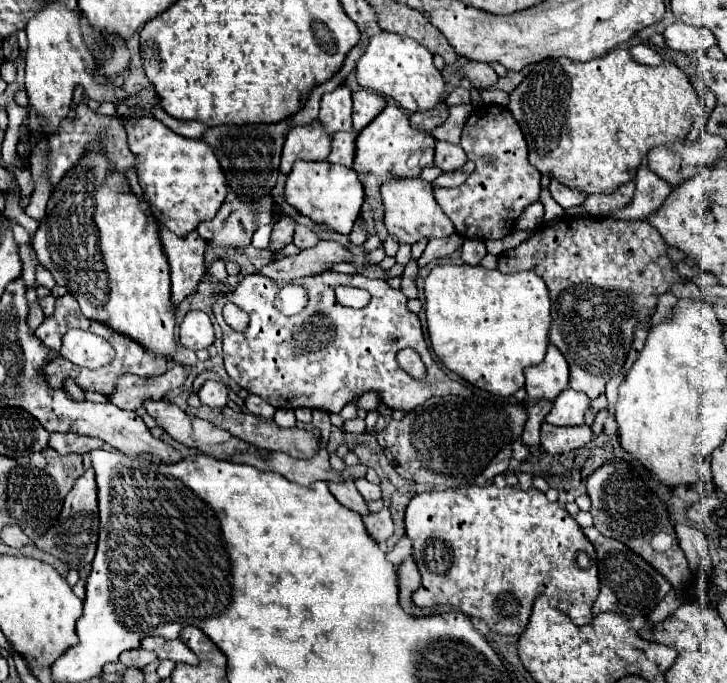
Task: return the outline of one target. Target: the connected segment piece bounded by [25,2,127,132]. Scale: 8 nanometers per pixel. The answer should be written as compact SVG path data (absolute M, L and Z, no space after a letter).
M43 2L33 18L29 18L25 32L27 32L27 66L25 66L25 86L31 104L35 106L37 114L47 118L45 132L53 132L55 126L67 116L73 92L77 86L83 88L85 96L97 102L117 102L127 94L113 86L105 76L95 74L95 58L87 50L83 42L83 34L79 28L79 14L69 10L63 2Z

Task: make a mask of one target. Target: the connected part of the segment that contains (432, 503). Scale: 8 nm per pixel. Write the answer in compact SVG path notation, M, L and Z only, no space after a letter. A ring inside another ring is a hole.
M485 484L485 486L469 486L469 488L459 488L459 490L443 490L443 492L421 492L417 496L411 498L409 506L407 506L407 512L405 512L405 530L407 530L407 536L411 538L413 542L413 558L417 562L417 568L423 576L423 584L421 588L413 594L413 602L415 606L419 608L427 608L427 606L439 606L439 604L451 604L455 608L459 608L463 614L467 616L475 616L475 618L481 618L493 632L499 632L499 634L521 634L529 622L529 614L531 614L531 608L533 608L533 600L539 596L539 594L547 594L549 598L555 600L555 606L565 612L577 626L585 626L587 622L591 622L593 614L591 614L591 606L595 602L595 598L599 596L599 578L597 578L597 566L595 566L595 548L593 544L585 538L585 534L581 532L581 526L575 522L575 518L571 518L567 514L567 510L559 508L557 502L549 502L545 498L543 492L531 488L531 490L519 490L519 488L511 488L511 486L505 486L505 488L497 488L495 484ZM579 552L587 552L589 558L591 558L591 566L587 570L579 568L577 564L577 554Z

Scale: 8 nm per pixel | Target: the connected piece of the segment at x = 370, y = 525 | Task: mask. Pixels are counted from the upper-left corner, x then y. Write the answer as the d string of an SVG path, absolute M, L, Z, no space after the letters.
M383 506L379 512L369 512L363 516L363 524L367 528L367 532L377 540L383 542L393 534L393 520L391 520L391 512L387 506Z

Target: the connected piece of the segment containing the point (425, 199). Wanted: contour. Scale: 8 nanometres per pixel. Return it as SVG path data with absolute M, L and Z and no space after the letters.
M389 178L381 186L381 200L385 206L383 222L389 234L395 234L401 244L415 244L421 238L443 238L455 234L453 222L443 214L433 198L433 188L423 178Z

